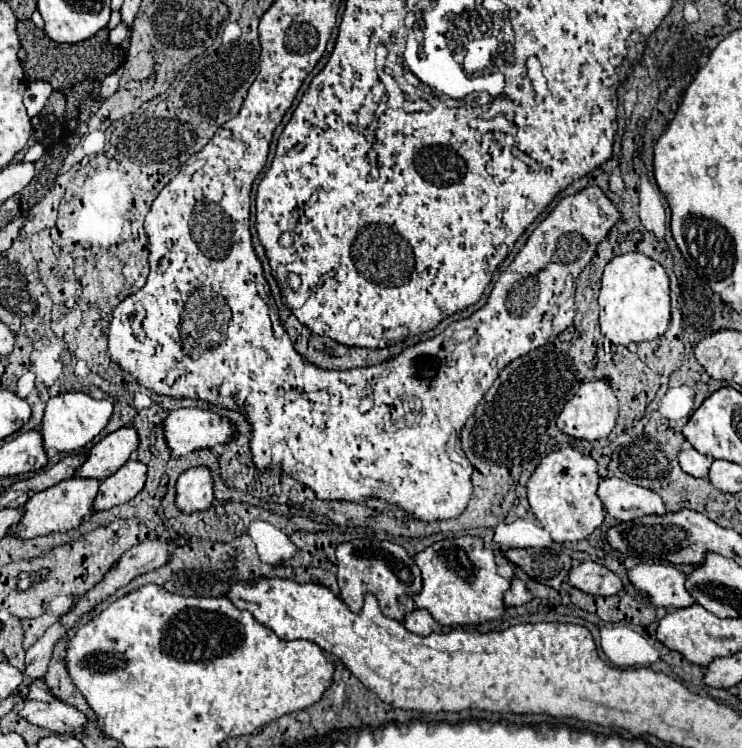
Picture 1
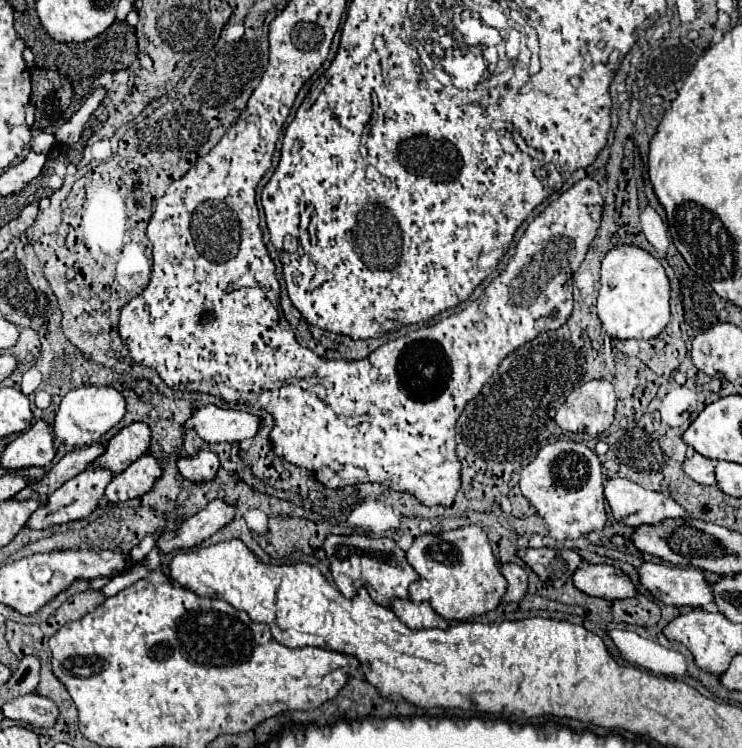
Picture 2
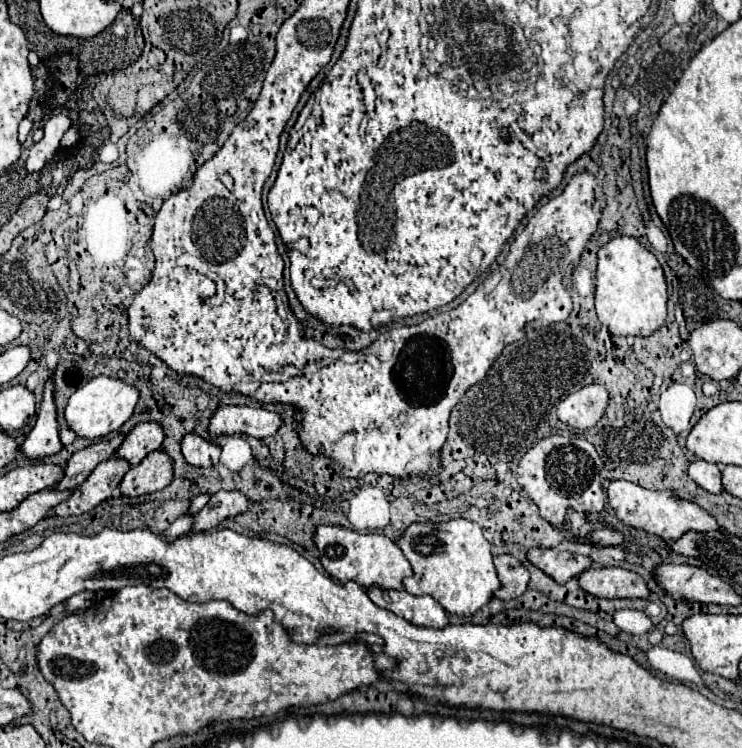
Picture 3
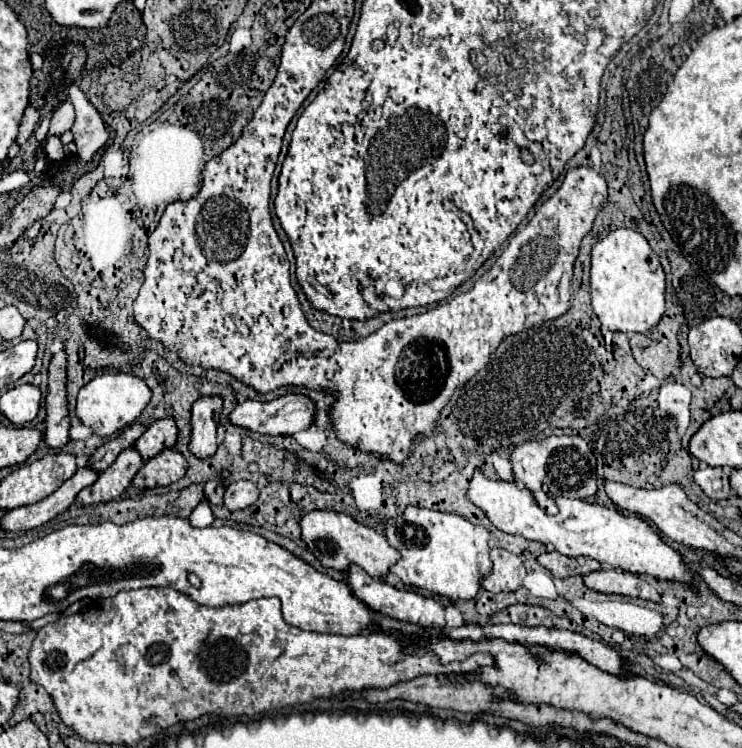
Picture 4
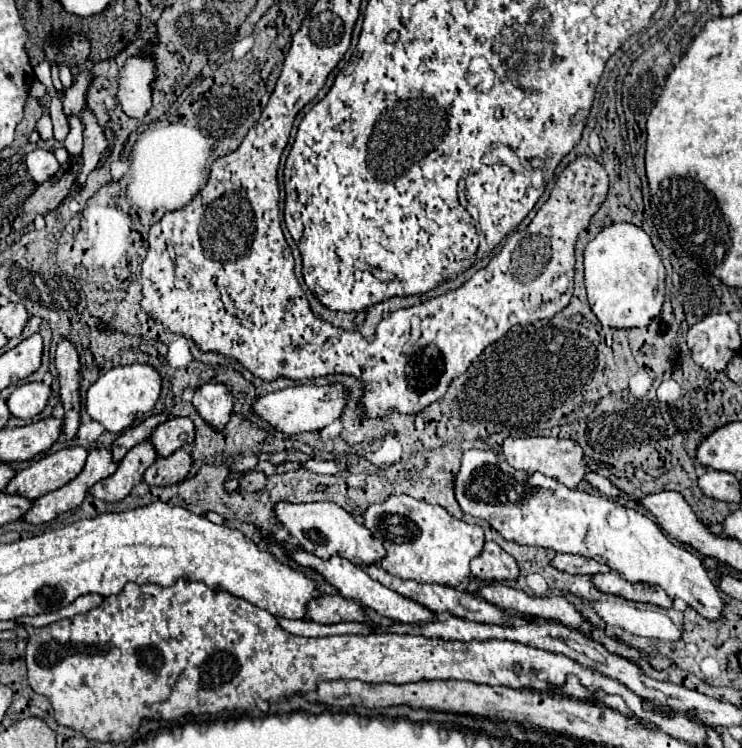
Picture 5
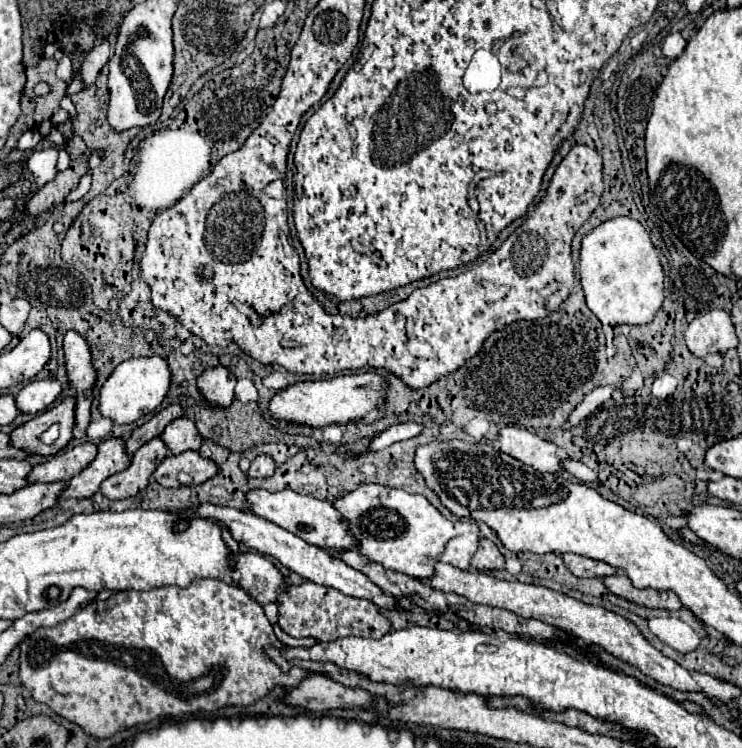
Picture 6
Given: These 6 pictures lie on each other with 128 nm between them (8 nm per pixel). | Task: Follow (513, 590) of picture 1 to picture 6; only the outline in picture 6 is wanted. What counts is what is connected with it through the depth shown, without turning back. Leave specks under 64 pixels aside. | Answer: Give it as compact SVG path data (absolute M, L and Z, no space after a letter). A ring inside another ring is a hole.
M482 538L480 546L478 546L478 552L472 556L470 566L474 570L480 570L480 572L504 570L504 556L502 556L502 552L498 550L498 546L492 540Z

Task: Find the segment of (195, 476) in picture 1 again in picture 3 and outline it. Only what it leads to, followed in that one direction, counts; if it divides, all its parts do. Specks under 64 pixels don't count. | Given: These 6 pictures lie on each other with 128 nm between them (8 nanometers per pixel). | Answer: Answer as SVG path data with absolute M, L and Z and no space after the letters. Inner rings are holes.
M186 434L182 440L182 456L190 466L212 468L218 464L220 446L200 438L198 434Z

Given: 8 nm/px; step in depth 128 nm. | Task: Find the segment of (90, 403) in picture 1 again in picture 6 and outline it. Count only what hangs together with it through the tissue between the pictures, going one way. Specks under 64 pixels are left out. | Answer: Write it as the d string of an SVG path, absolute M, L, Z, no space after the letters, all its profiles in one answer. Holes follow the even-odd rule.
M148 356L148 358L130 358L114 368L114 372L106 378L98 394L98 410L104 418L110 418L114 424L130 424L136 422L142 414L152 414L164 400L170 388L170 370L164 358Z

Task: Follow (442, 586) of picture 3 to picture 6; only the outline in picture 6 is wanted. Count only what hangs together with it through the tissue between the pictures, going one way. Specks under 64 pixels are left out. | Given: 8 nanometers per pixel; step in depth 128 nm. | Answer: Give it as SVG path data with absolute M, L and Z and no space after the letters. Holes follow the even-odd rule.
M364 484L358 490L336 498L334 506L348 520L350 530L360 540L358 550L384 568L430 580L436 562L448 562L460 570L470 568L470 558L478 548L478 526L472 520L450 520L438 512L424 496L380 484Z

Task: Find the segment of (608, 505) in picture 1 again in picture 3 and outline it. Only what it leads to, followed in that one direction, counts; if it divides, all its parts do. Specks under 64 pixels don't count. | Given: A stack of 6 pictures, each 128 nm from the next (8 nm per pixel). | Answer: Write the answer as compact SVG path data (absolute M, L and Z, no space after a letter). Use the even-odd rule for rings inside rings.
M614 480L614 482L610 482L606 492L608 492L608 504L612 506L618 520L622 520L624 524L628 524L632 528L640 528L650 534L656 534L664 540L676 540L688 530L696 530L696 532L722 530L718 526L718 522L706 510L702 510L694 502L678 498L670 490L662 490L662 492L660 490L646 490L646 488L642 488L634 482L628 482L628 480Z

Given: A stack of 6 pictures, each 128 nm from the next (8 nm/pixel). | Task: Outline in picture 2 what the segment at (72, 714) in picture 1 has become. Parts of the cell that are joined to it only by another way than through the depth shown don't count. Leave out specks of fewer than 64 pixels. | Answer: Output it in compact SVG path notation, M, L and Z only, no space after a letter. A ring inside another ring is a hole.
M26 694L20 696L2 708L6 718L12 720L24 720L32 724L34 728L52 728L58 720L58 706L40 694Z

